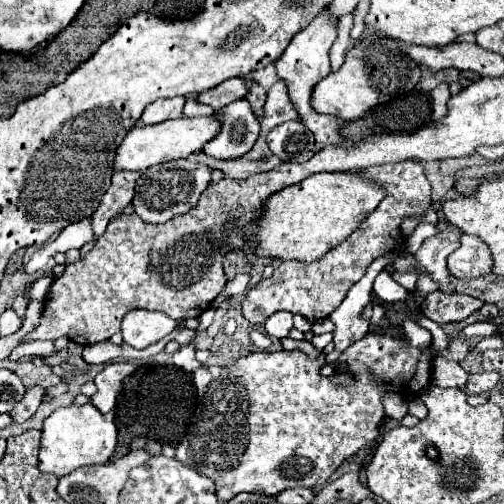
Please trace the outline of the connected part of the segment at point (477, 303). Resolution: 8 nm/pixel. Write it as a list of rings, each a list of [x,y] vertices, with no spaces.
[[[434,291],[426,297],[422,313],[432,321],[436,321],[438,325],[444,325],[466,319],[468,315],[476,313],[482,305],[484,303],[480,299],[474,299],[470,295],[460,295],[460,293],[444,295],[442,291]]]

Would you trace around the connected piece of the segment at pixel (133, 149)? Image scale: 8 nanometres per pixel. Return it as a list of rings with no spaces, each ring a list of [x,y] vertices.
[[[214,115],[212,117],[192,117],[192,119],[178,117],[172,121],[158,123],[158,125],[134,125],[116,151],[114,167],[118,171],[144,173],[152,165],[166,163],[172,159],[182,159],[196,151],[202,151],[204,143],[214,139],[218,135],[218,131],[220,131],[220,121]]]

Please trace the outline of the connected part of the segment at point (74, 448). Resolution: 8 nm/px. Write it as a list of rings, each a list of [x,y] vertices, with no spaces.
[[[90,403],[70,405],[64,409],[56,409],[46,421],[42,429],[42,445],[38,467],[44,473],[52,473],[56,477],[70,475],[74,469],[84,465],[108,463],[118,443],[118,429],[112,413],[100,413]]]

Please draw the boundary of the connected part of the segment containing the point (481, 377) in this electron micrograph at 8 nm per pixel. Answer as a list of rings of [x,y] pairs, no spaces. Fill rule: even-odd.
[[[482,371],[482,373],[474,373],[474,375],[468,377],[466,393],[470,393],[470,395],[480,395],[480,393],[484,393],[484,391],[494,389],[498,381],[500,381],[500,373],[498,373],[498,371]]]

